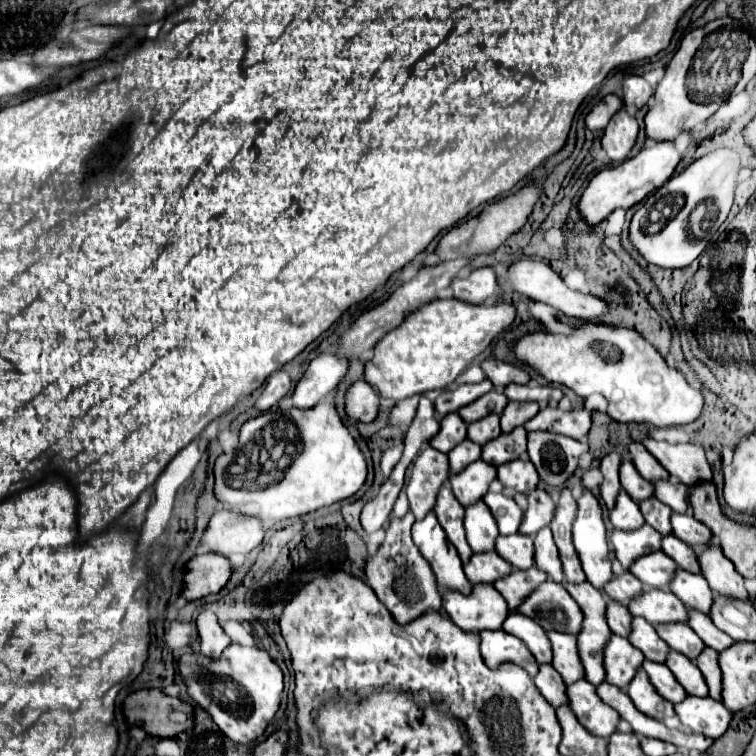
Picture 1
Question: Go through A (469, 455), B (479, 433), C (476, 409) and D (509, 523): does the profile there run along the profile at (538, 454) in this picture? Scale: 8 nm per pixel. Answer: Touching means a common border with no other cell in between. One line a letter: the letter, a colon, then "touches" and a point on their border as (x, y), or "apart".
A: apart
B: apart
C: apart
D: apart

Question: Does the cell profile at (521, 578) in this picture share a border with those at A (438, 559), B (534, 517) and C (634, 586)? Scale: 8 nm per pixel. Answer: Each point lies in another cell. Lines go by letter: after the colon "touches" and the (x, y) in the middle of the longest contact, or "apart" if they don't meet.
A: apart
B: apart
C: apart

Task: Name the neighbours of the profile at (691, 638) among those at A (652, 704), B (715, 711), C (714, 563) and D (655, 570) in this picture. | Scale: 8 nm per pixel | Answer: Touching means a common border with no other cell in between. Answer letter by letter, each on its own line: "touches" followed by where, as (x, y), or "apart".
A: apart
B: apart
C: apart
D: apart

